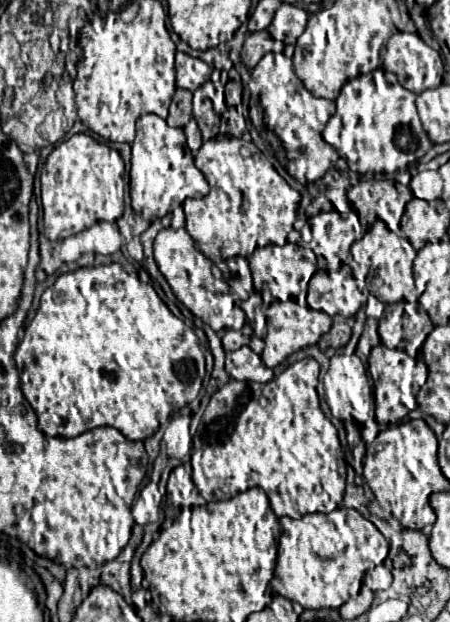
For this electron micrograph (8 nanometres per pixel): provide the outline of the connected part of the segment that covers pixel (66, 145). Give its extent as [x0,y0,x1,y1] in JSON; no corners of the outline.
[41,135,125,241]

